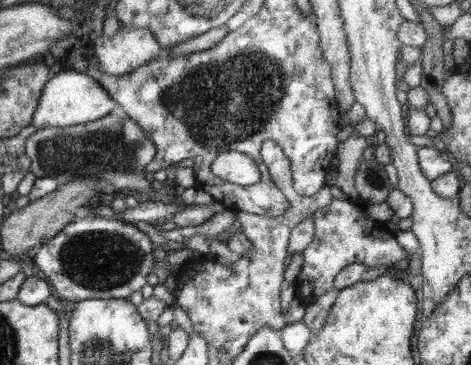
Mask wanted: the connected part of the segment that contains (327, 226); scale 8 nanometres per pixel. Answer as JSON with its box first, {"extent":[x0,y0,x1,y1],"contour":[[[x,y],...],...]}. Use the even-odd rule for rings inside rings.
{"extent":[295,197,410,305],"contour":[[[346,197],[343,199],[333,199],[327,206],[316,210],[312,214],[313,221],[315,221],[315,236],[311,243],[309,243],[309,246],[302,250],[304,261],[300,267],[299,276],[297,276],[295,281],[296,290],[299,293],[297,298],[303,300],[305,305],[311,305],[318,297],[331,291],[337,274],[350,264],[364,264],[371,268],[373,266],[390,266],[393,269],[399,260],[410,256],[397,242],[396,235],[385,231],[385,227],[383,227],[384,221],[367,219],[367,215],[363,213],[367,206],[367,203],[359,199],[354,200]]]}

